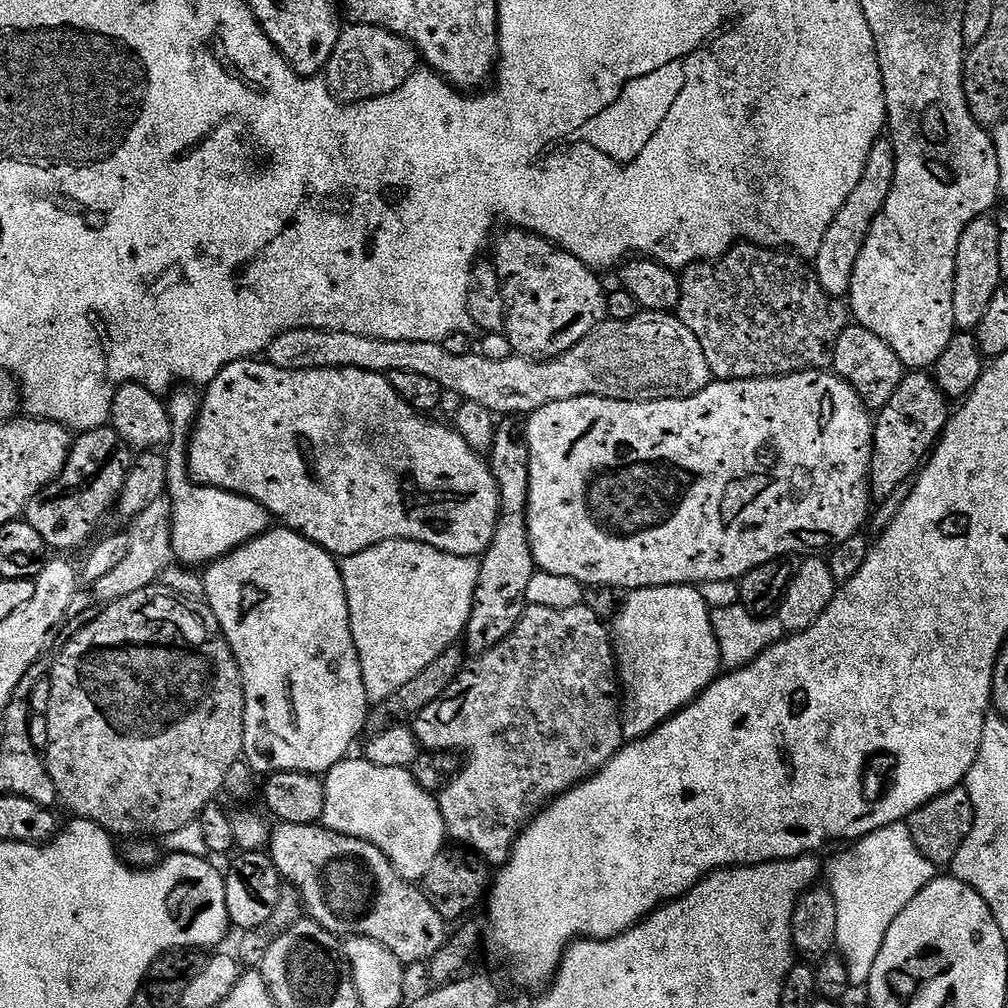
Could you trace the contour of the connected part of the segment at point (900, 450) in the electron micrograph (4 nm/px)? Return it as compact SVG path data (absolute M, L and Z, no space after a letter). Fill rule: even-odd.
M912 370L894 390L894 398L875 417L876 438L872 451L872 498L883 502L893 499L896 491L919 473L936 447L950 419L950 401L927 371Z

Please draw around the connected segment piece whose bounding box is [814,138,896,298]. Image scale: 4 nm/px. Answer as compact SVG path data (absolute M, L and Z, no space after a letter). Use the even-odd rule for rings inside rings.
M881 138L872 147L862 182L854 186L854 194L850 194L850 198L834 218L830 230L826 230L826 234L822 237L823 249L819 251L819 261L814 269L818 282L828 291L828 295L844 298L851 293L852 275L858 256L862 254L868 231L872 228L872 223L876 221L876 216L884 211L884 203L892 189L895 173L896 145L891 139Z

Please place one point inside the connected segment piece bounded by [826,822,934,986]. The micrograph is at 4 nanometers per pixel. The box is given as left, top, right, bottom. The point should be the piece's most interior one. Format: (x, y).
(879, 875)

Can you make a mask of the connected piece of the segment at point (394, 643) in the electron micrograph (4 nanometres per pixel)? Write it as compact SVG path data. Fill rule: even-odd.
M387 540L378 546L370 546L366 551L359 552L356 556L347 557L343 561L342 571L344 573L346 594L348 595L348 605L350 606L352 633L354 634L356 649L360 655L360 665L362 666L362 678L366 686L366 694L373 705L383 705L394 693L402 690L402 686L406 686L406 682L418 678L422 674L422 670L426 670L426 666L433 664L445 650L453 647L459 641L456 640L459 636L461 639L465 635L468 619L472 616L474 594L476 593L478 574L480 573L480 560L463 554L457 554L452 550L436 548L433 544L420 544L417 540Z

